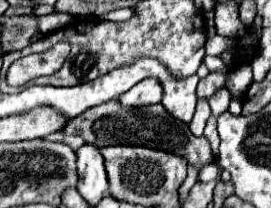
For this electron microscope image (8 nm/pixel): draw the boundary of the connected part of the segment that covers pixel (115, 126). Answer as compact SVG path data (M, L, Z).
M112 99L112 101L106 101L102 105L96 105L96 107L88 109L88 111L84 111L76 119L68 121L68 125L64 127L62 133L54 133L48 139L64 141L76 151L80 145L84 145L84 141L80 137L72 137L72 135L80 135L86 143L92 143L96 147L104 147L104 145L144 145L144 147L154 147L154 149L162 149L162 151L174 153L174 155L182 155L190 163L200 165L200 167L212 161L210 143L206 141L206 137L194 137L190 133L188 125L178 121L176 117L172 117L162 105L148 105L148 107L132 109L132 107L120 105L118 99Z

